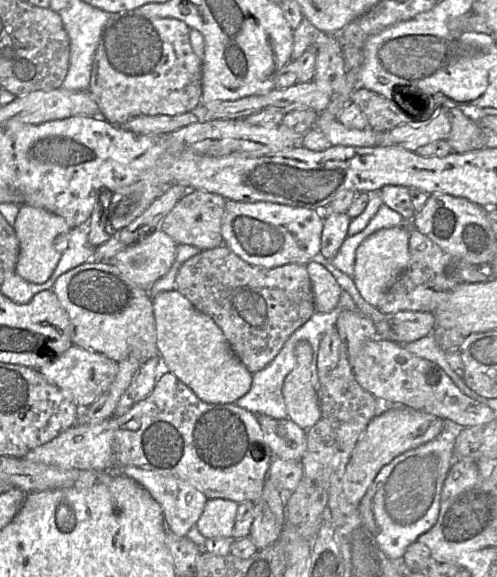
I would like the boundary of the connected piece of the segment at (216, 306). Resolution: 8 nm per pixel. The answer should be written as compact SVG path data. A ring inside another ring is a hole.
M221 245L185 261L176 276L176 290L220 327L232 351L252 374L265 368L289 336L315 312L305 265L274 268L251 265Z

